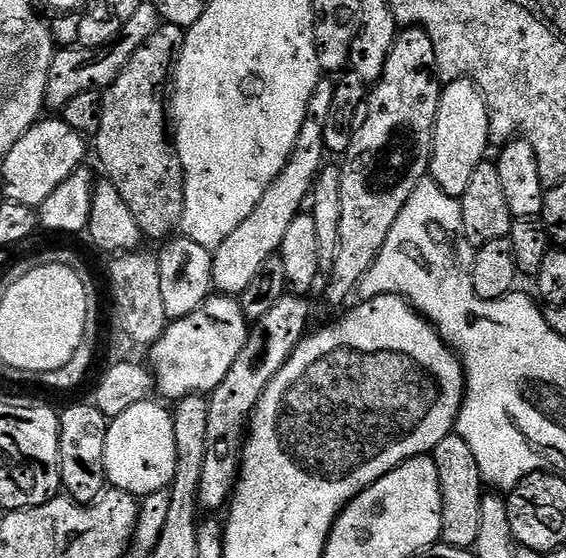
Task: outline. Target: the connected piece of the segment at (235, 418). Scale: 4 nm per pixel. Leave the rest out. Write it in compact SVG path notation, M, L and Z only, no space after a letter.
M287 295L264 315L264 319L253 322L244 351L236 355L236 363L224 375L224 383L209 394L208 400L208 451L204 455L204 471L200 475L198 504L203 510L225 510L237 484L240 454L248 432L250 417L254 414L260 394L272 383L274 376L284 367L292 351L307 336L310 325L310 305L302 295Z

